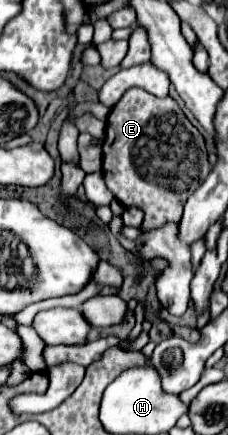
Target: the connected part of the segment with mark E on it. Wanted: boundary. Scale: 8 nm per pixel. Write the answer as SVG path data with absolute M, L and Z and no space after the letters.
M138 87L128 89L112 107L102 153L106 155L106 167L102 167L106 187L122 205L136 205L144 211L142 229L180 221L186 199L204 183L212 169L204 137L186 119L178 103L172 97L158 99Z

